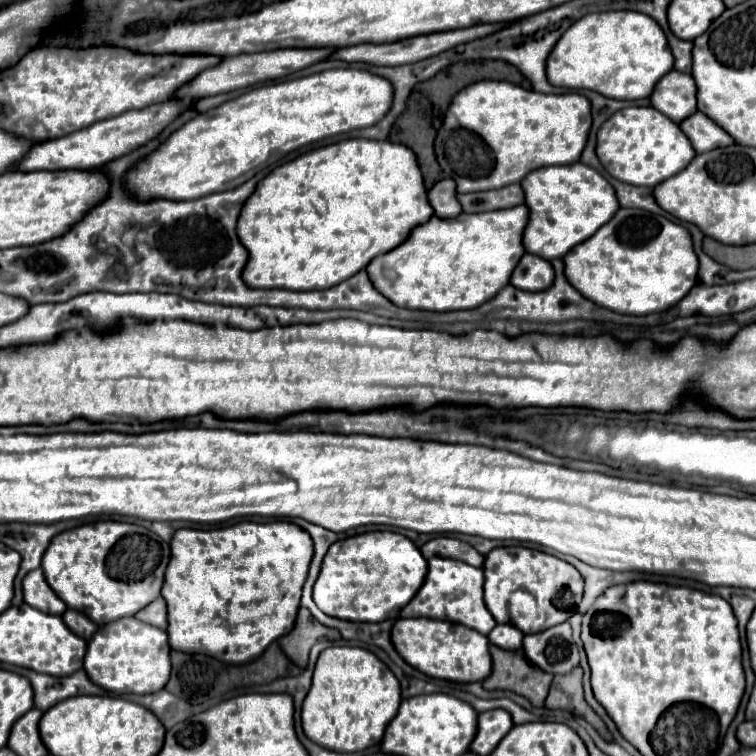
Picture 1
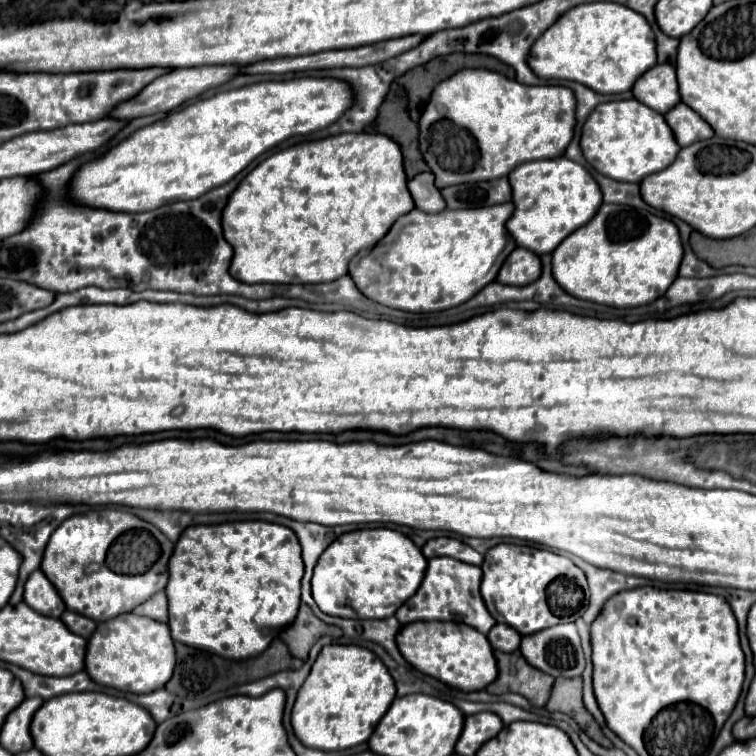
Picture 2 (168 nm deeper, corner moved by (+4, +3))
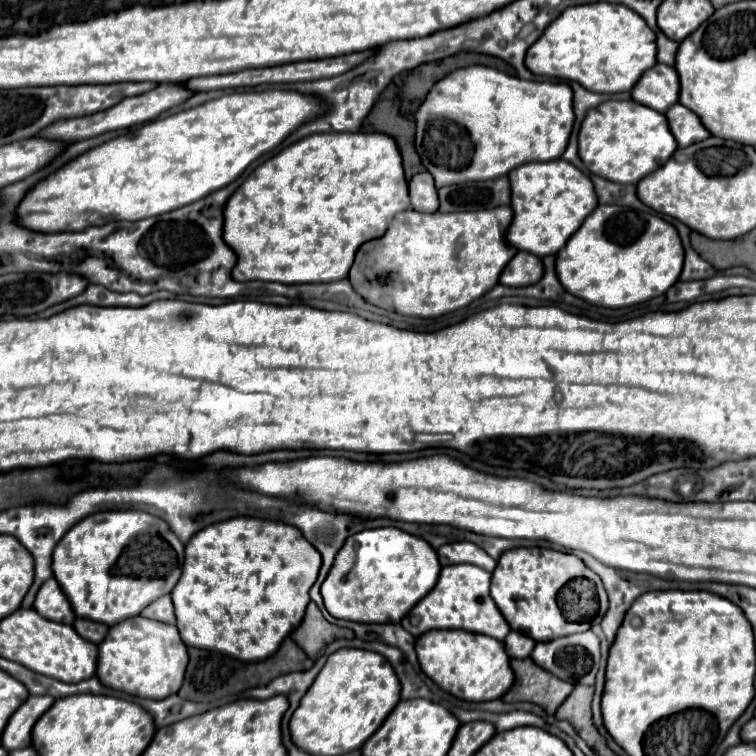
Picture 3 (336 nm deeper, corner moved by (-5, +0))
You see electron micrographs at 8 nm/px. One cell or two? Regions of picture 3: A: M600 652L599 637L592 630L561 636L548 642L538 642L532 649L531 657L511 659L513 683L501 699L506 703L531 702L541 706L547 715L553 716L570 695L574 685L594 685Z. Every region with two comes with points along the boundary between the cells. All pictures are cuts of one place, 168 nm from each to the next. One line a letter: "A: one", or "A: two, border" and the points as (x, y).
A: two, border (531, 657), (535, 663), (573, 685)

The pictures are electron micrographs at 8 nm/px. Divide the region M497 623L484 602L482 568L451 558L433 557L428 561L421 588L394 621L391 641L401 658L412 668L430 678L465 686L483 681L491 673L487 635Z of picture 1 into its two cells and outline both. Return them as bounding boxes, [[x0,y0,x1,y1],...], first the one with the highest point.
[[401,557,497,635],[391,617,492,686]]

